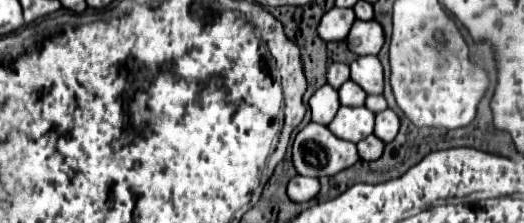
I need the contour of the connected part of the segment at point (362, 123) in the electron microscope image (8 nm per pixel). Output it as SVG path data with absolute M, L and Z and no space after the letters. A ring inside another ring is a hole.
M341 106L333 122L329 124L329 130L341 140L349 140L357 144L369 134L373 134L373 122L375 122L375 114L369 112L365 106L361 108Z

